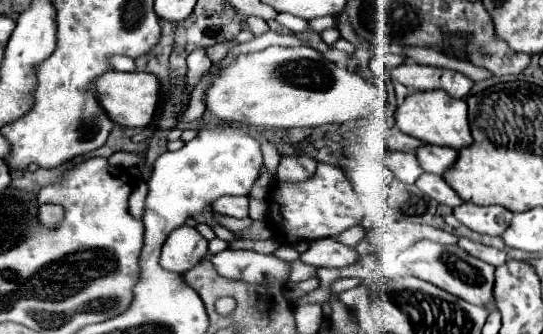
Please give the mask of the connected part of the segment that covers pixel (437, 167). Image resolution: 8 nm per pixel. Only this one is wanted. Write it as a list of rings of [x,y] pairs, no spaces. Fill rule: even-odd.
[[[433,143],[421,145],[421,149],[417,149],[415,155],[421,161],[421,169],[423,171],[437,173],[437,175],[447,171],[457,159],[457,151],[455,149],[443,147],[443,145],[433,145]]]

